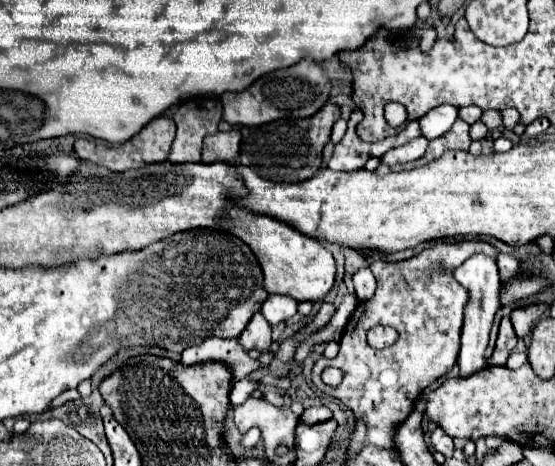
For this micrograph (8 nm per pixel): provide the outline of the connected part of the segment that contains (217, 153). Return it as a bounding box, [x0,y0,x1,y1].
[202,129,240,163]

